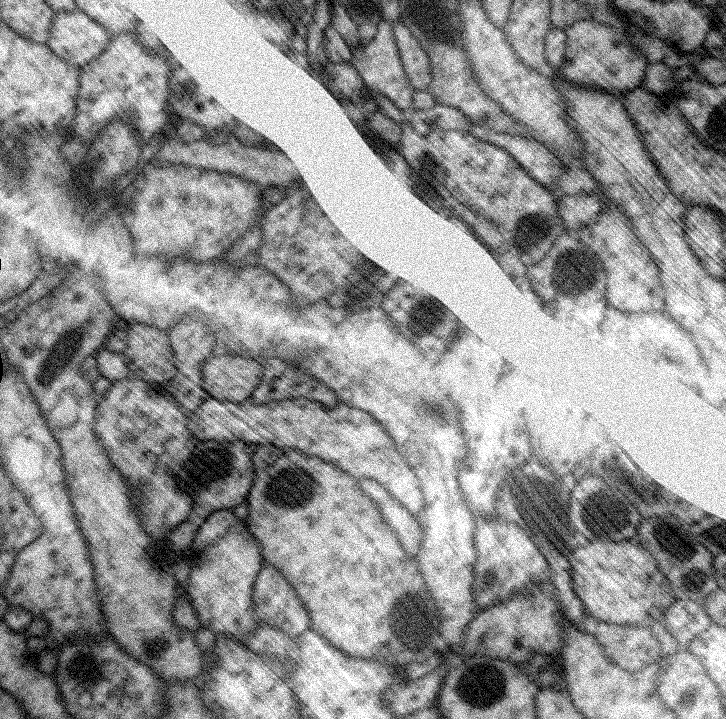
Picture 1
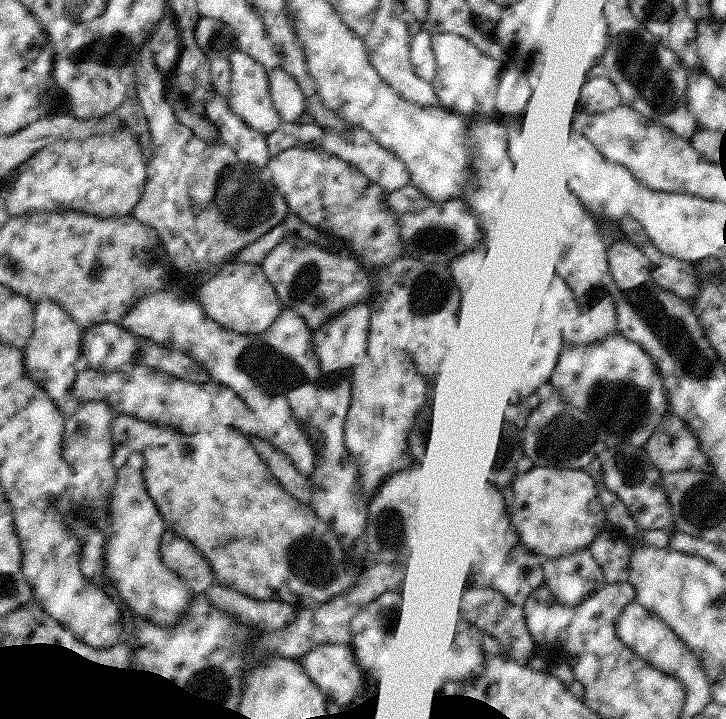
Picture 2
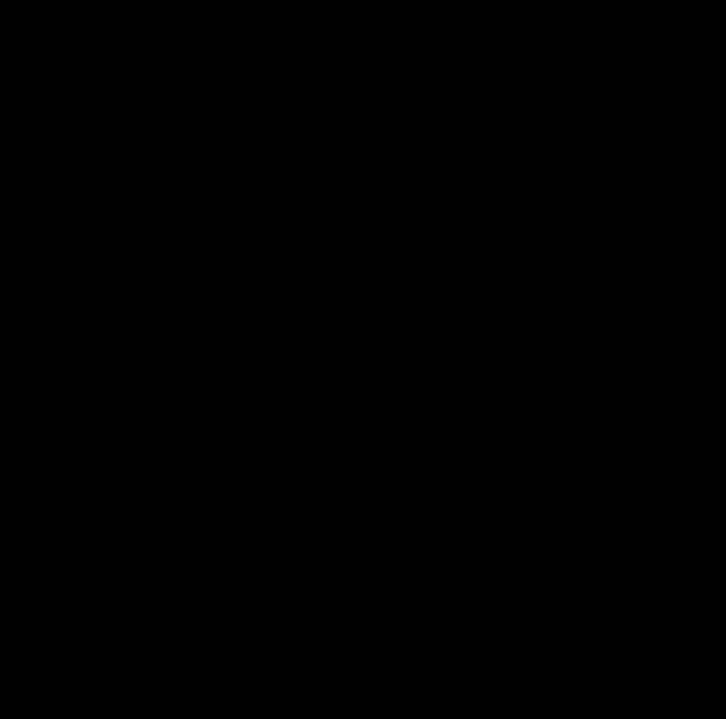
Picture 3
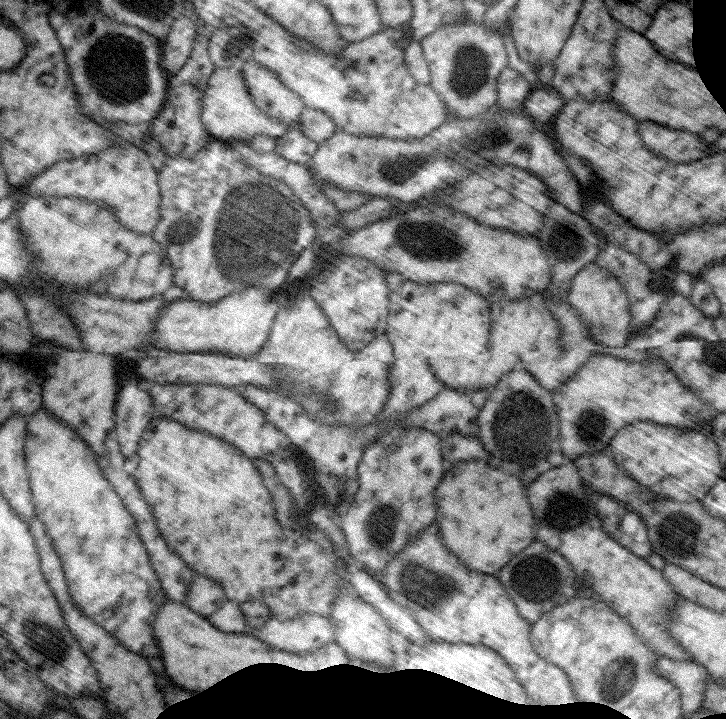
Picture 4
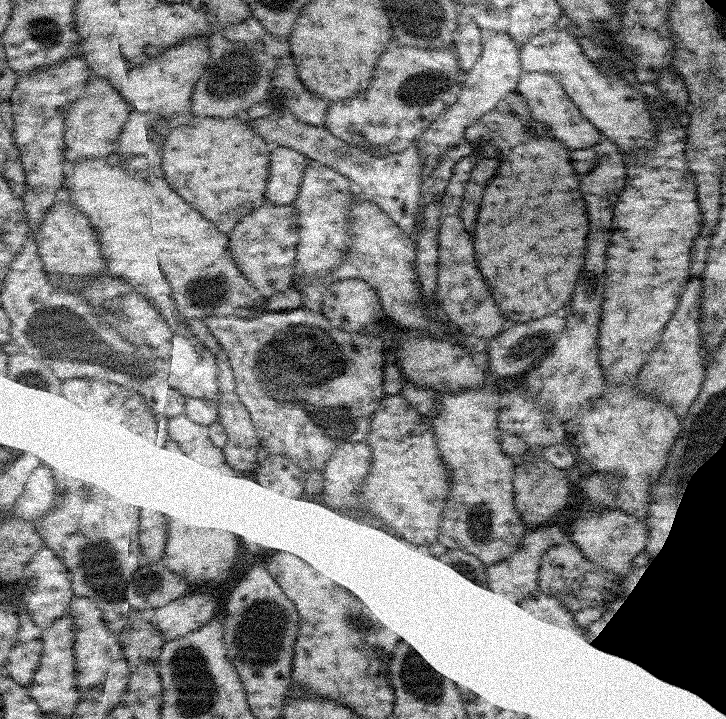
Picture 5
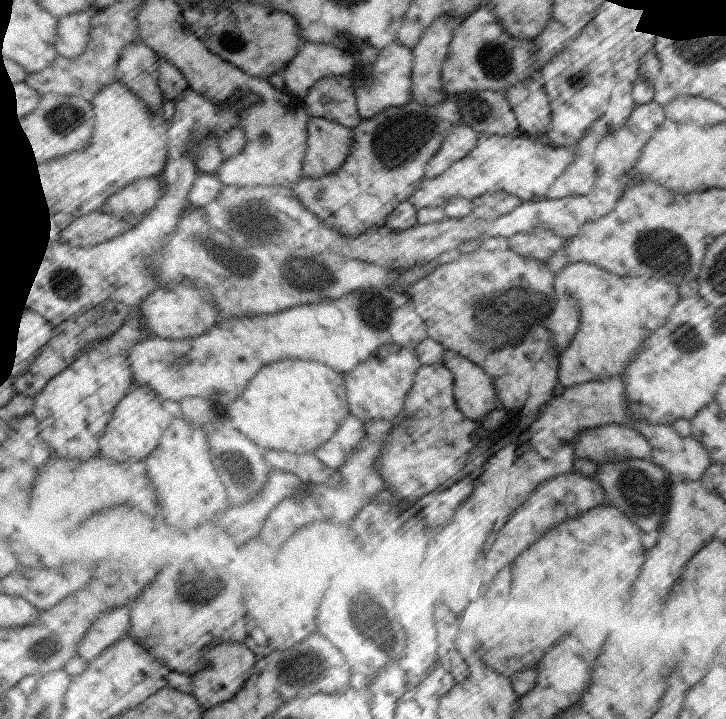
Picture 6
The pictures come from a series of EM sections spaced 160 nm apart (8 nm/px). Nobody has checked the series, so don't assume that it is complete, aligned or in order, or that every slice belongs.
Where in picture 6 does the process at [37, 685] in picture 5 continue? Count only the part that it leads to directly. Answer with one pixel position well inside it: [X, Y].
[429, 54]

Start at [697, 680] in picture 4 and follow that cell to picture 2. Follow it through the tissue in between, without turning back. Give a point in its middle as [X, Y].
[651, 640]

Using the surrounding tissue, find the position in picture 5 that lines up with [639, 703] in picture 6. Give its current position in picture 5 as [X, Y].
[681, 209]

